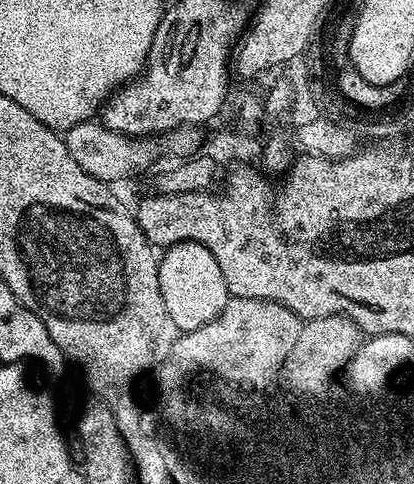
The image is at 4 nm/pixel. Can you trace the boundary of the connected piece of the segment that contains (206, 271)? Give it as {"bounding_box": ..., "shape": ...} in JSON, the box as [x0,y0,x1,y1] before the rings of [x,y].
{"bounding_box":[158,243,230,332],"shape":[[[179,243],[167,248],[159,256],[158,285],[162,289],[162,301],[166,305],[168,323],[177,327],[177,332],[193,331],[210,321],[214,321],[230,298],[226,289],[226,281],[222,277],[222,269],[218,269],[218,261],[214,261],[214,253],[197,243]]]}

